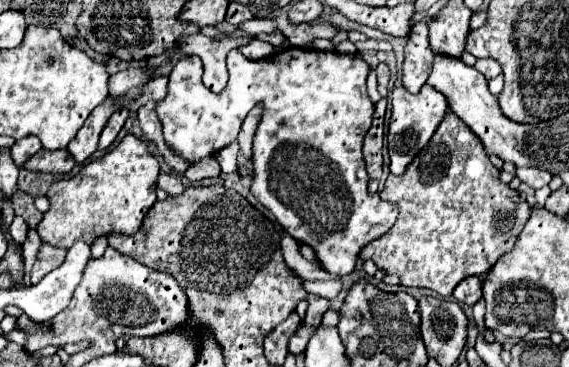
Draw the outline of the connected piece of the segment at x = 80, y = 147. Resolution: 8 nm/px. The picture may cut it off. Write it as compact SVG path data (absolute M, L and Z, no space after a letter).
M106 98L98 108L94 108L92 116L84 122L84 126L80 128L76 138L66 146L68 154L74 158L76 164L84 164L84 160L88 160L96 152L100 132L106 126L112 112L116 110L116 108L110 108L110 102L114 102L114 100Z

